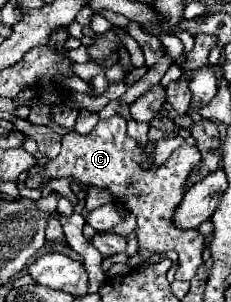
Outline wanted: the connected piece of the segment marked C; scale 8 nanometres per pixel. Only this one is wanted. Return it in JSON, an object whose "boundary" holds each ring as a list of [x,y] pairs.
{"boundary":[[[120,114],[100,120],[96,128],[82,136],[78,132],[70,132],[62,138],[62,150],[60,154],[50,160],[38,174],[26,178],[26,188],[42,188],[46,180],[52,178],[76,178],[84,186],[96,186],[104,188],[112,194],[116,204],[122,204],[128,212],[136,216],[136,238],[138,238],[138,254],[144,258],[150,258],[154,252],[166,252],[174,250],[178,252],[178,270],[176,280],[192,280],[196,276],[196,270],[204,264],[202,250],[206,244],[206,236],[198,230],[180,230],[174,226],[172,218],[176,208],[180,206],[188,176],[200,168],[202,154],[196,146],[188,146],[186,142],[180,144],[172,156],[162,164],[150,164],[150,168],[144,168],[146,162],[146,150],[128,136],[126,132],[126,118]]]}

